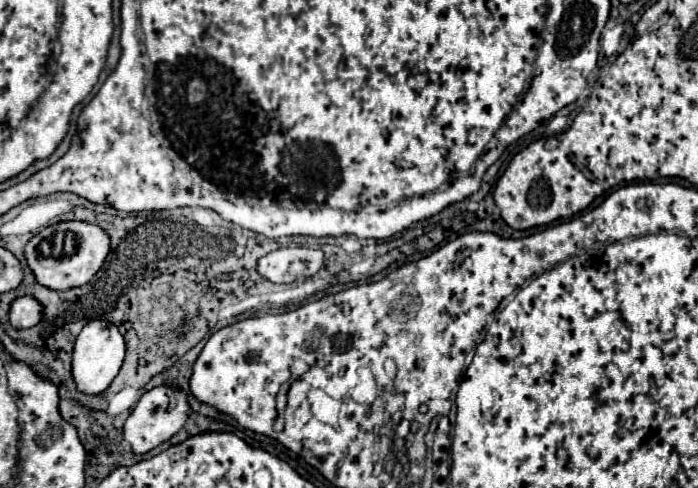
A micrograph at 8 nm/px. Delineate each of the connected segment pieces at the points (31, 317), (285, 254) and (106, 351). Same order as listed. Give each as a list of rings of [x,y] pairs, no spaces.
[[[19,297],[9,307],[9,323],[15,329],[27,329],[41,321],[41,305],[33,297]]]
[[[285,247],[263,255],[257,271],[271,283],[293,283],[315,275],[323,265],[323,253],[309,247]]]
[[[91,321],[83,327],[83,331],[75,339],[73,357],[71,357],[71,373],[77,385],[77,391],[87,395],[103,393],[115,375],[121,369],[125,357],[125,339],[121,337],[119,329],[107,321]]]

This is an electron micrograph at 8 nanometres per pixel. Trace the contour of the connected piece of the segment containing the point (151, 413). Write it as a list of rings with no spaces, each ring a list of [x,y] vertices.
[[[155,387],[139,399],[135,409],[127,417],[127,421],[123,425],[123,441],[131,447],[133,453],[143,455],[143,453],[155,449],[157,445],[165,443],[167,439],[171,439],[183,427],[183,423],[187,419],[187,413],[189,413],[187,395],[181,389]]]

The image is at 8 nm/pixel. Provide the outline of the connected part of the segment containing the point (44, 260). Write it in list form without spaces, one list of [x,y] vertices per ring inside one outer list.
[[[61,221],[41,229],[25,245],[25,261],[31,267],[35,281],[47,289],[67,291],[71,287],[85,285],[103,265],[109,253],[107,233],[91,223],[83,221]]]

